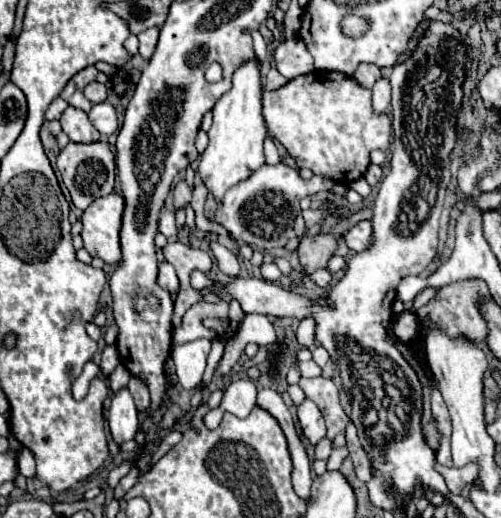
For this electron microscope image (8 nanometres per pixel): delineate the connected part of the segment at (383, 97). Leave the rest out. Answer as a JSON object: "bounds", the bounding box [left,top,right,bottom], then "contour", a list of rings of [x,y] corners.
{"bounds":[372,78,390,114],"contour":[[[380,78],[372,86],[372,102],[374,102],[374,110],[378,110],[378,114],[386,112],[386,108],[390,106],[390,80],[388,78]]]}

